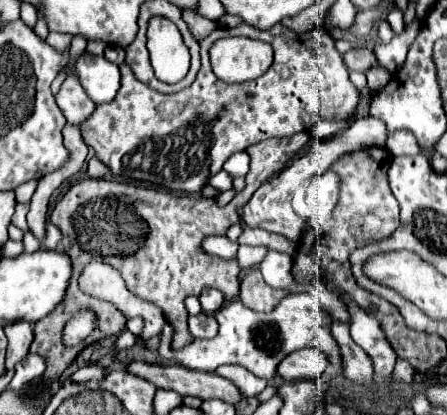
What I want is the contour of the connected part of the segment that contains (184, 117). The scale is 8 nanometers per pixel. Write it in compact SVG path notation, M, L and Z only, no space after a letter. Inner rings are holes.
M241 24L237 28L221 26L213 30L201 42L201 70L197 80L177 92L177 94L161 94L143 82L139 82L127 66L121 66L121 90L117 98L109 104L99 104L97 110L81 124L83 140L95 150L95 156L109 166L115 176L127 176L133 180L145 180L169 190L181 192L201 192L207 186L209 178L217 174L225 160L235 152L243 152L245 148L281 136L293 136L297 132L311 130L321 120L353 120L359 104L359 90L349 80L349 70L343 62L343 56L335 48L335 40L321 28L313 28L309 32L295 32L277 24L269 30L259 30L249 24ZM245 34L249 38L257 38L269 42L273 46L275 58L269 70L249 82L241 84L225 84L215 78L211 64L209 64L209 48L215 40L223 36Z

